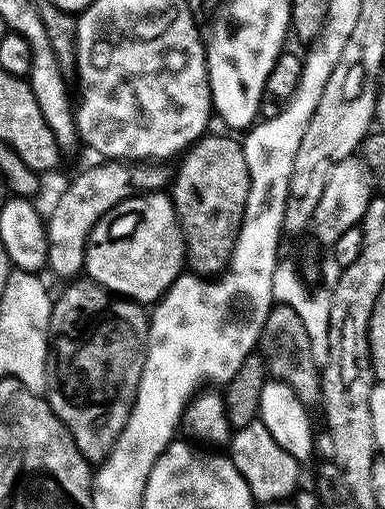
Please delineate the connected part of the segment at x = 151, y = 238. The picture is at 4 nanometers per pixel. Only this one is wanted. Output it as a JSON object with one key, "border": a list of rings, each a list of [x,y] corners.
{"border":[[[151,191],[143,195],[134,195],[131,199],[124,199],[122,203],[112,207],[105,216],[94,225],[89,234],[87,245],[85,246],[85,265],[83,271],[92,282],[99,284],[100,287],[105,288],[107,291],[112,291],[113,294],[118,297],[132,299],[133,302],[142,305],[153,305],[165,294],[166,289],[177,279],[178,275],[182,274],[186,263],[185,234],[181,231],[181,222],[177,220],[177,211],[173,208],[173,200],[168,194],[162,193],[161,191]]]}

